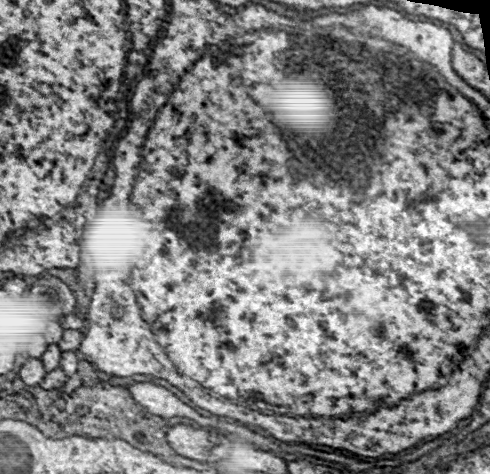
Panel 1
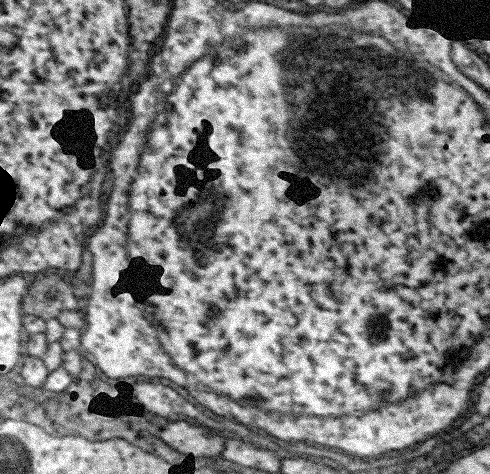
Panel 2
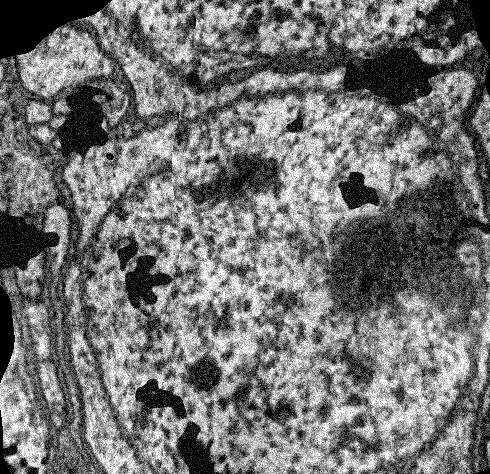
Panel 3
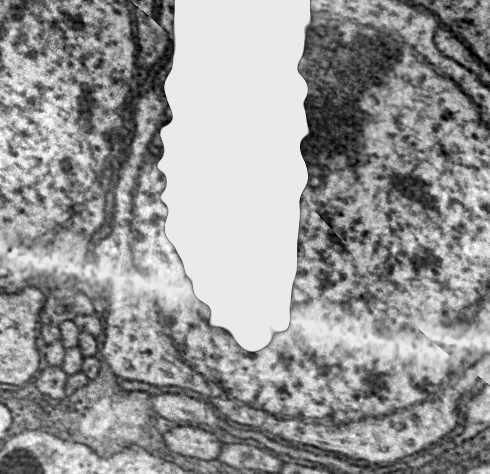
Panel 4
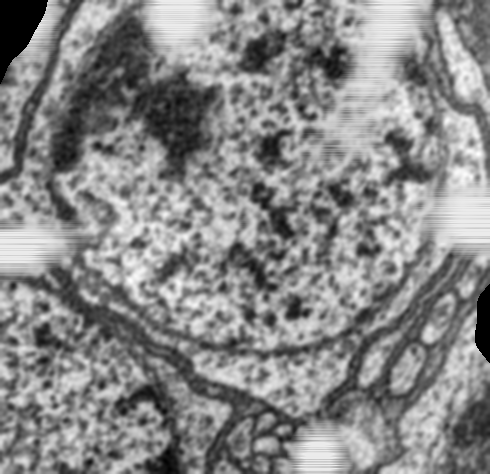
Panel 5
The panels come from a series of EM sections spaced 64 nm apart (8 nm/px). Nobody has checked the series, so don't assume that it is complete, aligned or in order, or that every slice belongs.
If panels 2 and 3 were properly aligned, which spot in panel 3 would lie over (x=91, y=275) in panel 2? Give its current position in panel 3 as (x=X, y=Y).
(x=142, y=131)

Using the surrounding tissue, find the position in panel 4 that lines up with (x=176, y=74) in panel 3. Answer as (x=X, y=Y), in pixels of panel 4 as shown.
(x=57, y=230)

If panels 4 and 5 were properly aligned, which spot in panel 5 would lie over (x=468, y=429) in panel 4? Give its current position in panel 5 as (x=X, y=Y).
(x=484, y=98)

